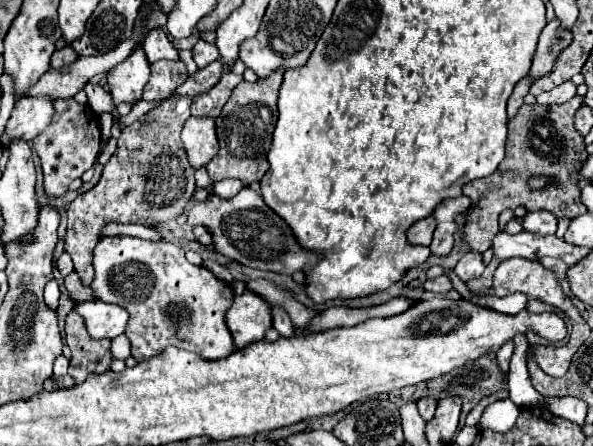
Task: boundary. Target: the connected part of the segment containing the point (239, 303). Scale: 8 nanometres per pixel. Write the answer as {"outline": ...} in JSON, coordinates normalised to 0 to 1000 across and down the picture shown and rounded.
{"outline":[[[411,652],[395,670],[391,688],[384,693],[381,729],[391,747],[398,783],[438,765],[449,738],[459,733],[459,706],[452,679],[442,666],[428,661],[425,652]]]}

